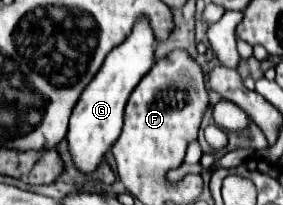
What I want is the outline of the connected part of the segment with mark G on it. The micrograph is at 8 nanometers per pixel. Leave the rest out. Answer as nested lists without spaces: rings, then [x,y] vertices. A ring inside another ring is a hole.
[[[140,16],[136,18],[128,38],[120,46],[110,50],[102,68],[96,72],[96,78],[84,88],[80,100],[72,110],[70,128],[68,128],[70,154],[82,172],[86,174],[94,172],[102,156],[112,148],[112,144],[120,136],[124,106],[128,102],[128,96],[142,80],[142,76],[148,74],[148,70],[154,66],[156,62],[154,52],[156,52],[156,36],[152,34],[152,26],[148,18]]]

